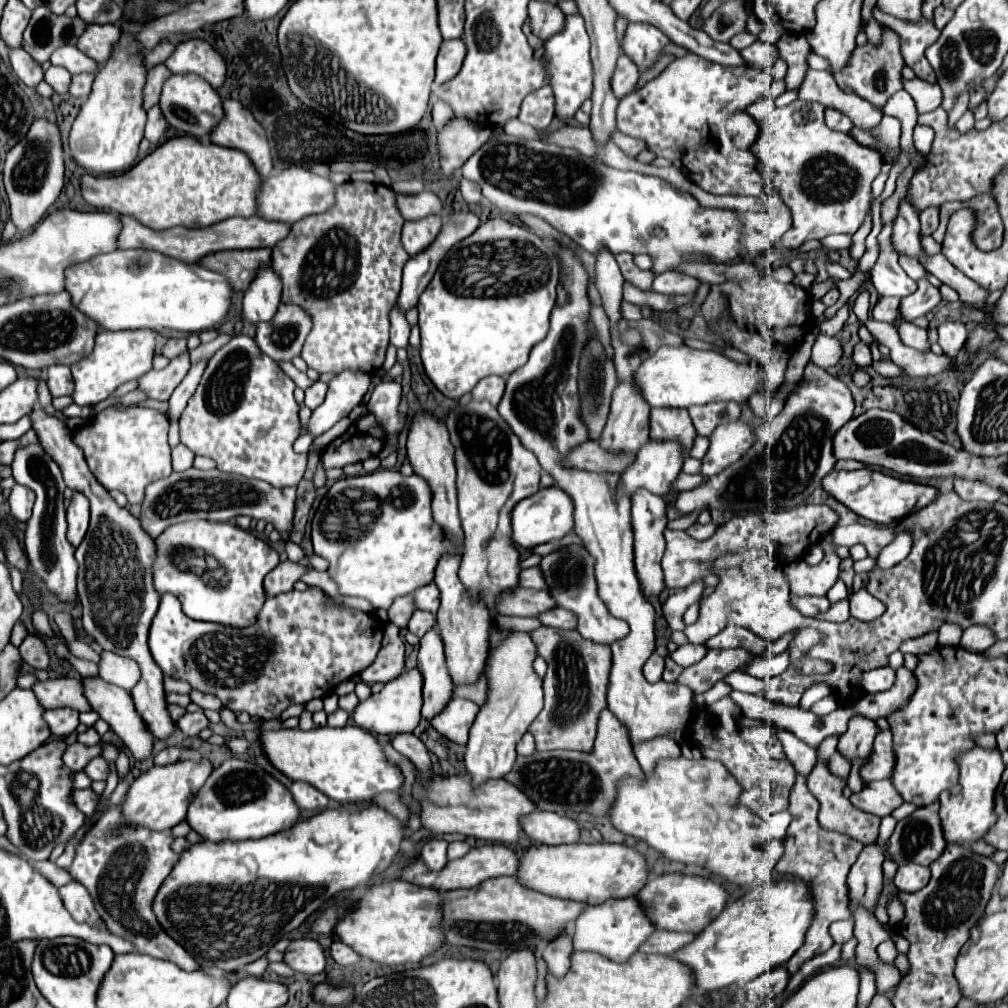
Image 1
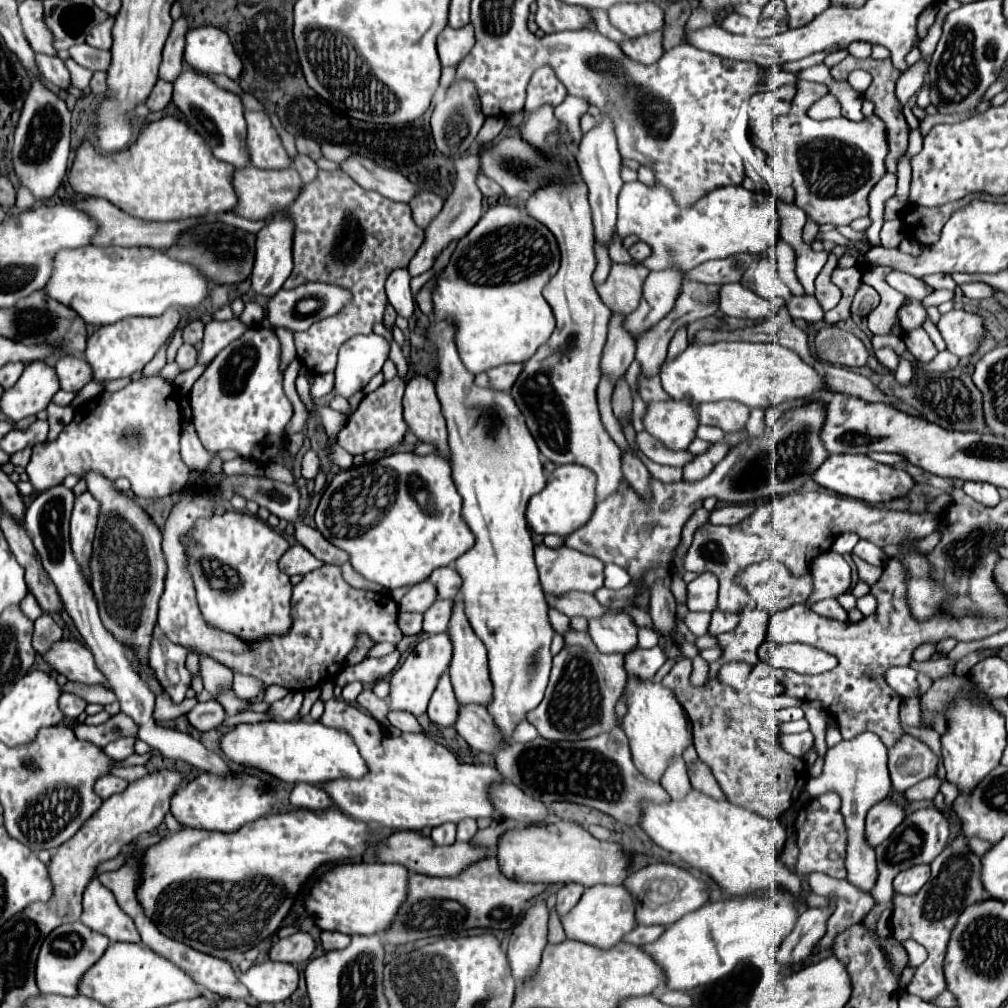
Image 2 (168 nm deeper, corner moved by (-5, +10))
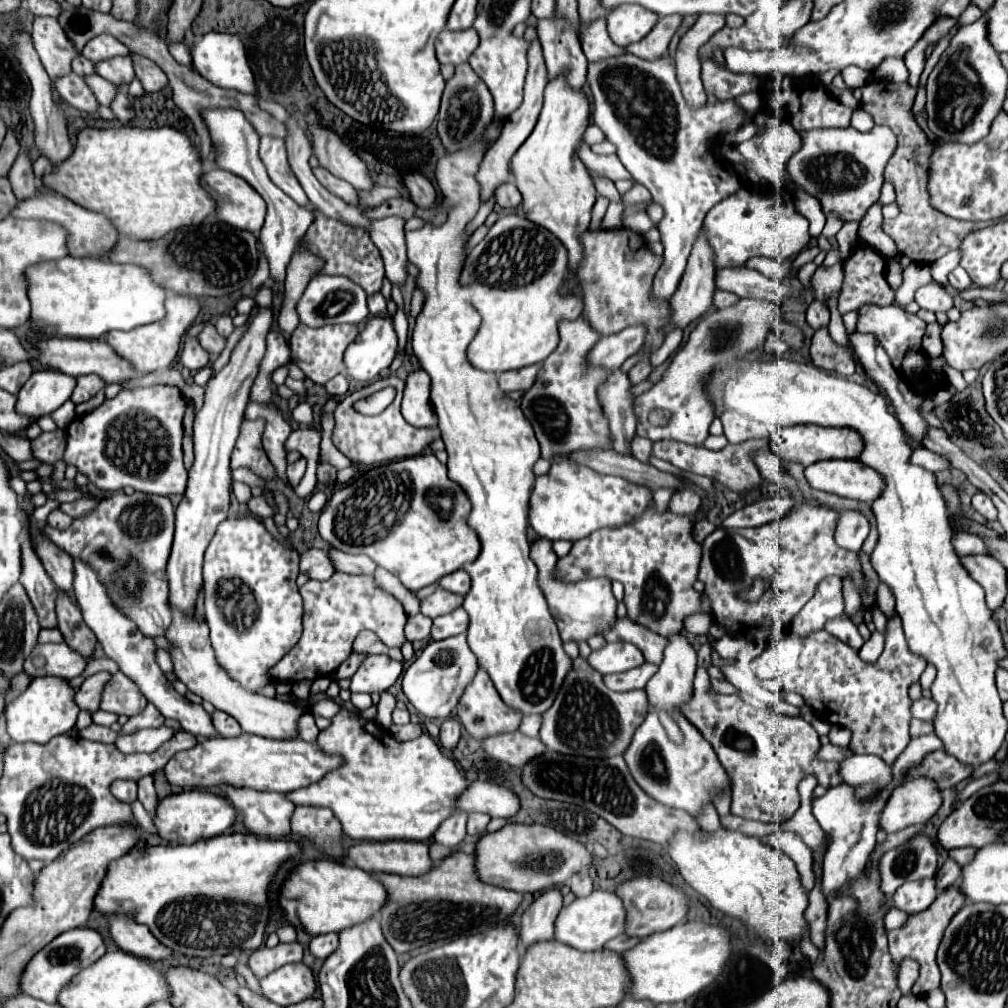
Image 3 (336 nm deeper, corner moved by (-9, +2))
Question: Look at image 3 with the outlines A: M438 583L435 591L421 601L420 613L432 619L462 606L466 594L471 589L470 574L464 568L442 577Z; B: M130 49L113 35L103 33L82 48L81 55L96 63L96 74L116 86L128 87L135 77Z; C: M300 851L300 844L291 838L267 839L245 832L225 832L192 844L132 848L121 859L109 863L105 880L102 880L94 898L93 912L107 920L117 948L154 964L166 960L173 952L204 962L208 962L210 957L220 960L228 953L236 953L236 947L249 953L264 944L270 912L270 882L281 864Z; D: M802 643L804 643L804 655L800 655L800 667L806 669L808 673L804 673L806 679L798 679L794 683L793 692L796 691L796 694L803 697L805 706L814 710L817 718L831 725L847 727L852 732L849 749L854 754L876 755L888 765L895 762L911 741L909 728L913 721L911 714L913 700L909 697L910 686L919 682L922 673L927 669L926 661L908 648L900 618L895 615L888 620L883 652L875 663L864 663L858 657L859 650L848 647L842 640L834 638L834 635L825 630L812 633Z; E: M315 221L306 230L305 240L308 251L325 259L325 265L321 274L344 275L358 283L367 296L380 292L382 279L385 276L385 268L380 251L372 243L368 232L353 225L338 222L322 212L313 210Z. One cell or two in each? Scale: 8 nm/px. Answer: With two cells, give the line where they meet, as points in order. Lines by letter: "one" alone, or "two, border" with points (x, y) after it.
A: two, border (439, 586), (452, 592), (464, 596)
B: two, border (128, 56), (112, 56), (99, 60), (96, 63)
C: two, border (105, 918), (113, 914), (125, 915), (143, 924), (173, 951)
D: one
E: one

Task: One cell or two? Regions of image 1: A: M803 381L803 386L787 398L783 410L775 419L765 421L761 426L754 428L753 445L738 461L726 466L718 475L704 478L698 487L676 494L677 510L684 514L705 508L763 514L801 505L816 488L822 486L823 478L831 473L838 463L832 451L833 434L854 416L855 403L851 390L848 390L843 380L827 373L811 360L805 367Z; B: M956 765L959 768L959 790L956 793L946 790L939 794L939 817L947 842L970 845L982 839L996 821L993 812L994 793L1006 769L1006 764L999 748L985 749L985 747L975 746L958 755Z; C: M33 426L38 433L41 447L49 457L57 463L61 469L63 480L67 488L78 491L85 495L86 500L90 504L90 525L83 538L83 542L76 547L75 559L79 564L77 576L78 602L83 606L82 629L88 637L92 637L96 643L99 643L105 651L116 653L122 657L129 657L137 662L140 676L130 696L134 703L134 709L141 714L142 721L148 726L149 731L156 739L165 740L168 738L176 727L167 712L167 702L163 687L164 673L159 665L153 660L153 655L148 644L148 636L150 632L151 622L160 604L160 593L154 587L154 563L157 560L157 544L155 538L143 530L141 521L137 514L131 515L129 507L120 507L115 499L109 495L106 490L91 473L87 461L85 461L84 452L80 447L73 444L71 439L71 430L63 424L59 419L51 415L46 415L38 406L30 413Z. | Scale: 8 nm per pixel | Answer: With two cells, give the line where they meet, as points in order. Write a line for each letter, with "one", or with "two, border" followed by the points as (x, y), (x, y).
A: one
B: one
C: one

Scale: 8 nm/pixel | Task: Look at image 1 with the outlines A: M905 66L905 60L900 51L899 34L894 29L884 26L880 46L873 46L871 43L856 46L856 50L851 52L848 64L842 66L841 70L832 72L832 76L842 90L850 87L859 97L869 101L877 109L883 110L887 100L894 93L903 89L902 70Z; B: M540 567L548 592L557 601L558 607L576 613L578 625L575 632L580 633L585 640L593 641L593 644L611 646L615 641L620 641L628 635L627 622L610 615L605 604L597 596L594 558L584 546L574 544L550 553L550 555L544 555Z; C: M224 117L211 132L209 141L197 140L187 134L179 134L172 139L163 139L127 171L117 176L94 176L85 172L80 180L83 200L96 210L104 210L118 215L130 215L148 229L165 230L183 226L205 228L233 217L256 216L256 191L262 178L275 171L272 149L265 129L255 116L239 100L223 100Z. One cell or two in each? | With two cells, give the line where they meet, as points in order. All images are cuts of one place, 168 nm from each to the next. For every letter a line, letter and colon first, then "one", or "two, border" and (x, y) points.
A: one
B: one
C: two, border (209, 141), (244, 152), (254, 169), (262, 177)

